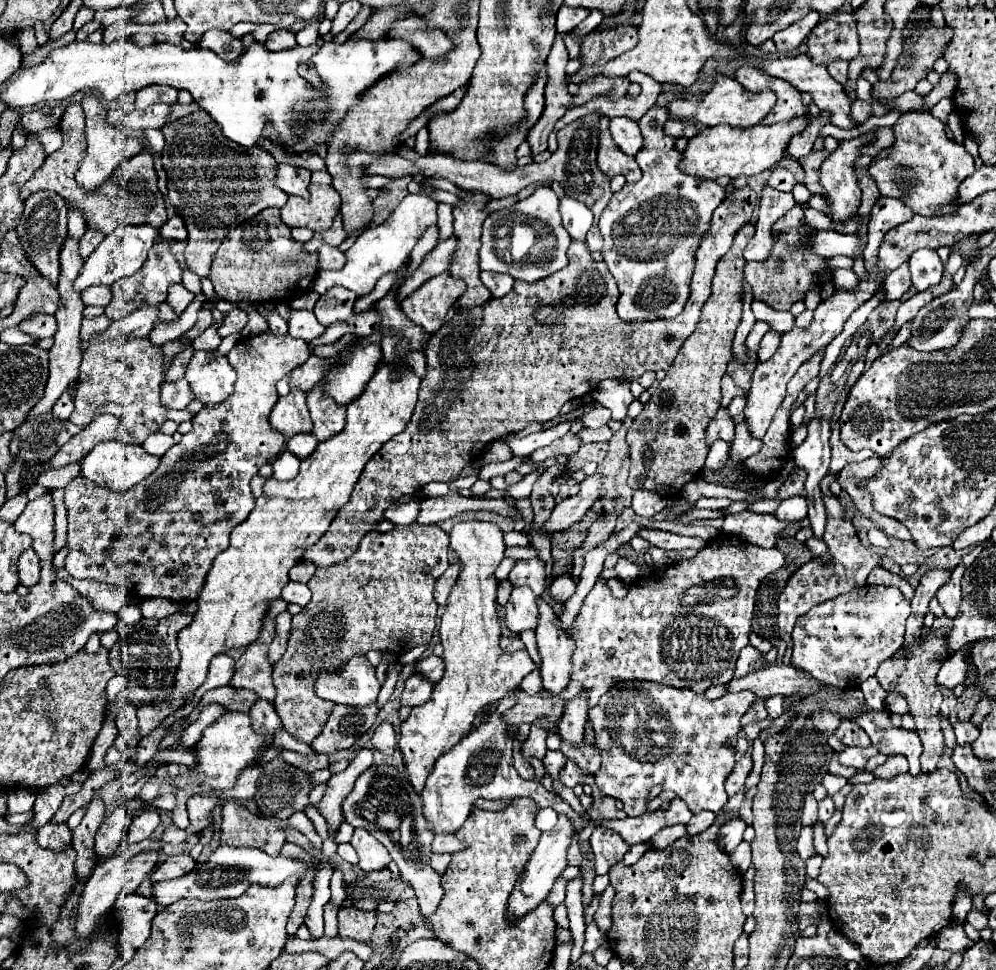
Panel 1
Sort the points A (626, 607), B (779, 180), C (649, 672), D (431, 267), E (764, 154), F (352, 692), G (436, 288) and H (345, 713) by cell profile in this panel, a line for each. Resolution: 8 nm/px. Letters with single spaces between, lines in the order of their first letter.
A C
B
D
E
F
G
H

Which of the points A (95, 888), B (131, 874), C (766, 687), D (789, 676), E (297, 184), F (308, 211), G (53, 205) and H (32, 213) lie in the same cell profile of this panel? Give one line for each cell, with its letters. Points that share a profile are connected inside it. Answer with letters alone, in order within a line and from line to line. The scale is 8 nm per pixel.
A B
C D
E
F
G H

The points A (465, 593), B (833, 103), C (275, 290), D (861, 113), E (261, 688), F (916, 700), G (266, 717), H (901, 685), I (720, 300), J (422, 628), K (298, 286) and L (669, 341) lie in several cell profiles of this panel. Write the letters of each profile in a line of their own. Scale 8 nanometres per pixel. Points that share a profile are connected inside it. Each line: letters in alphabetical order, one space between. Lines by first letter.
A
B
C K
D
E
F H
G
I
J
L

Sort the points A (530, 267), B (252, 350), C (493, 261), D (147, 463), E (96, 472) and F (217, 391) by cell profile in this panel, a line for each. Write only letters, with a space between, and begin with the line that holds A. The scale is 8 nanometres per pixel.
A C
B
D E
F

